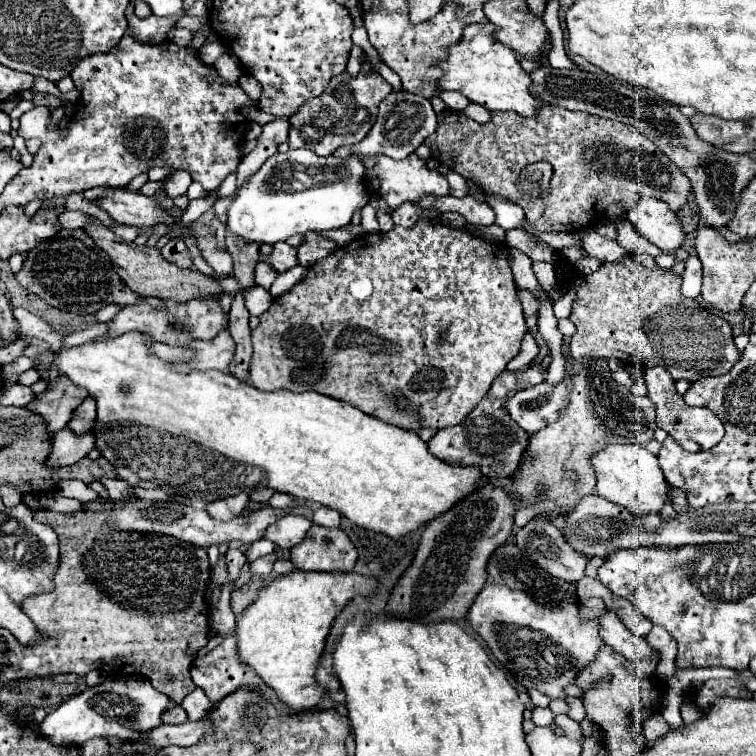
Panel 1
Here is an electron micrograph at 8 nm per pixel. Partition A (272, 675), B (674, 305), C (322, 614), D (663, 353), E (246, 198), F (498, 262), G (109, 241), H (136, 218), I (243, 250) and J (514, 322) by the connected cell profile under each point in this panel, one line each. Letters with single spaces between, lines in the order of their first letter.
A C
B D
E
F J
G
H
I

